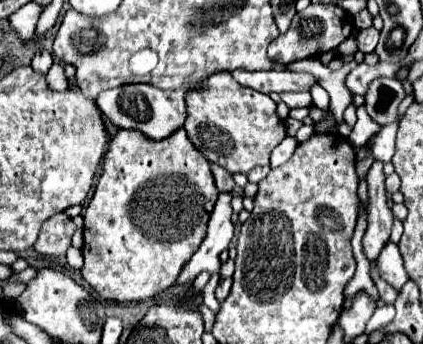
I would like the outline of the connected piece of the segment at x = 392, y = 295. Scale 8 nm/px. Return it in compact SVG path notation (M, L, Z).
M372 268L372 278L374 278L374 282L376 282L378 290L380 290L380 300L384 300L386 304L392 304L392 302L396 300L396 290L394 290L390 284L386 284L386 282L376 274L374 268Z

